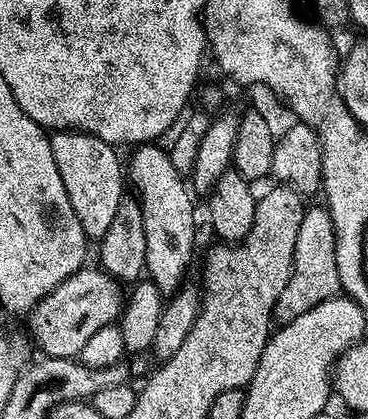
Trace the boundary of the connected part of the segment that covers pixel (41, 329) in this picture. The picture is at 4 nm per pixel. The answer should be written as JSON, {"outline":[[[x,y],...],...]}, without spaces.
{"outline":[[[85,267],[67,277],[30,311],[28,329],[45,357],[79,358],[86,339],[119,318],[126,300],[121,282],[99,267]]]}

